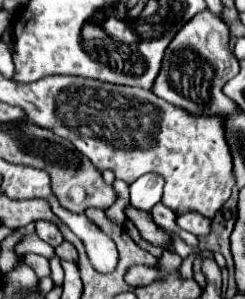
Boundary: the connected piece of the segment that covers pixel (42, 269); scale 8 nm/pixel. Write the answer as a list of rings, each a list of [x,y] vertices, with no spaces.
[[[27,254],[25,256],[25,262],[35,270],[35,274],[39,278],[45,278],[51,274],[51,268],[49,268],[49,260],[43,258],[43,256],[37,256],[37,254]]]

